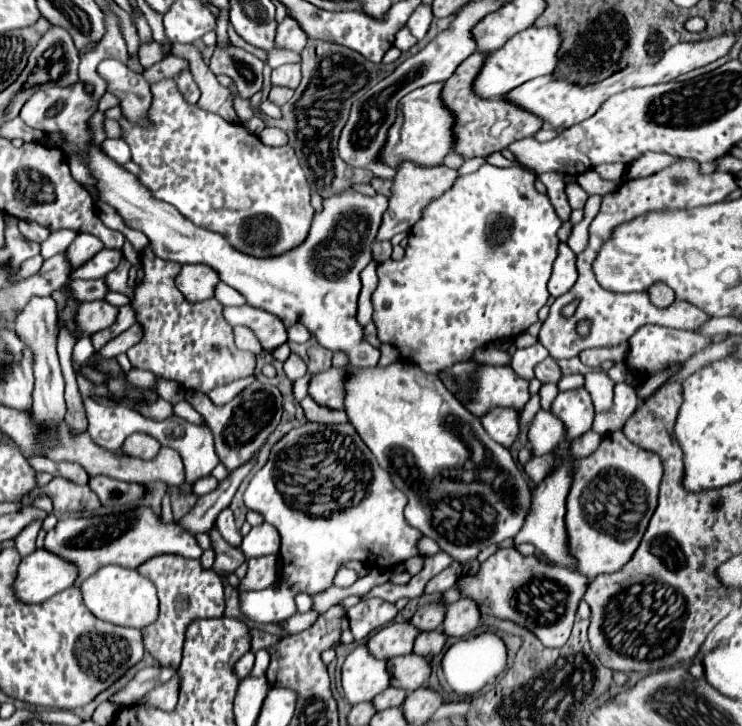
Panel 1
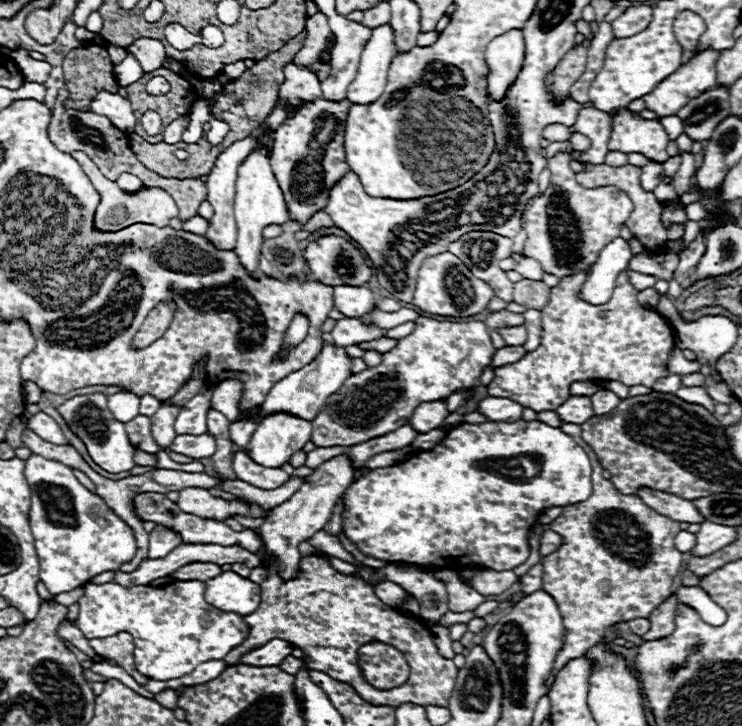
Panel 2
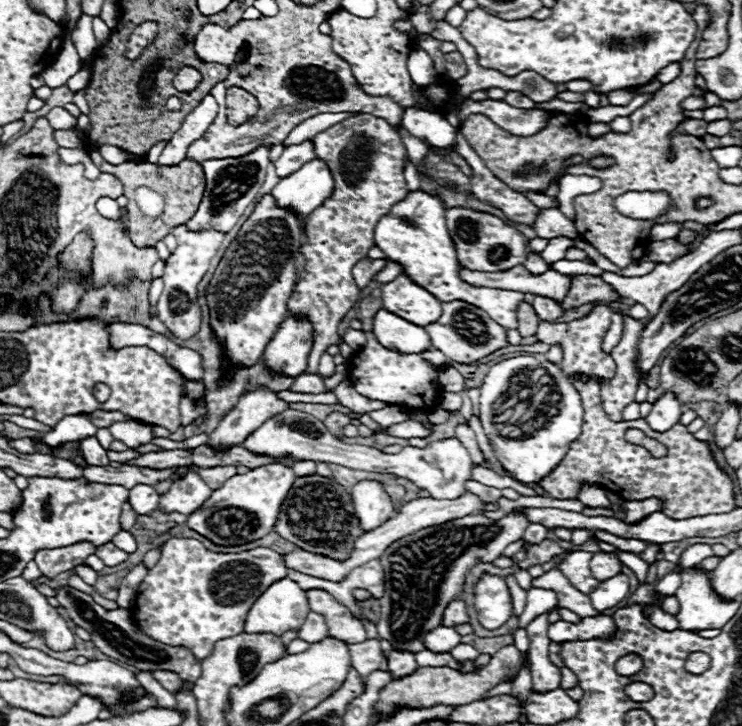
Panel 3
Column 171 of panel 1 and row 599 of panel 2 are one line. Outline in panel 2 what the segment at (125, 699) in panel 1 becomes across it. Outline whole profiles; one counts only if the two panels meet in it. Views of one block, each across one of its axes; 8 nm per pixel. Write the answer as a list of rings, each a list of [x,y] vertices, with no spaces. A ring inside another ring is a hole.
[[[672,594],[666,602],[662,602],[648,618],[652,622],[652,630],[644,634],[644,640],[660,640],[668,634],[674,632],[674,618],[676,618],[676,606],[678,606],[678,596]]]

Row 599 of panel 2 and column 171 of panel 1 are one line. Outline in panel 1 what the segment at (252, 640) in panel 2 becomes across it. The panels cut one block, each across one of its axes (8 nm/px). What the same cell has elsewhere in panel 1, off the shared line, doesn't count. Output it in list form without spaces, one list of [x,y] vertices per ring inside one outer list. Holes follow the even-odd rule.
[[[144,248],[140,258],[146,278],[136,288],[130,306],[136,312],[136,322],[142,326],[144,336],[126,352],[132,366],[172,378],[184,386],[184,390],[200,390],[204,394],[216,386],[254,374],[256,358],[236,358],[232,354],[234,334],[232,326],[222,316],[222,304],[216,298],[196,304],[188,302],[176,288],[175,278],[180,272],[178,262],[160,260],[150,248]]]

